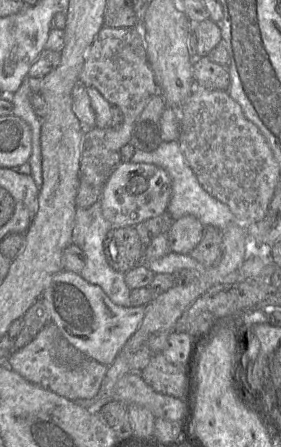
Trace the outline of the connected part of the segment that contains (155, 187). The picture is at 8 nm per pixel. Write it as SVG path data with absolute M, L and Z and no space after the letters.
M122 161L107 179L100 197L104 218L112 228L137 224L167 211L172 194L169 174L162 168L148 163Z

